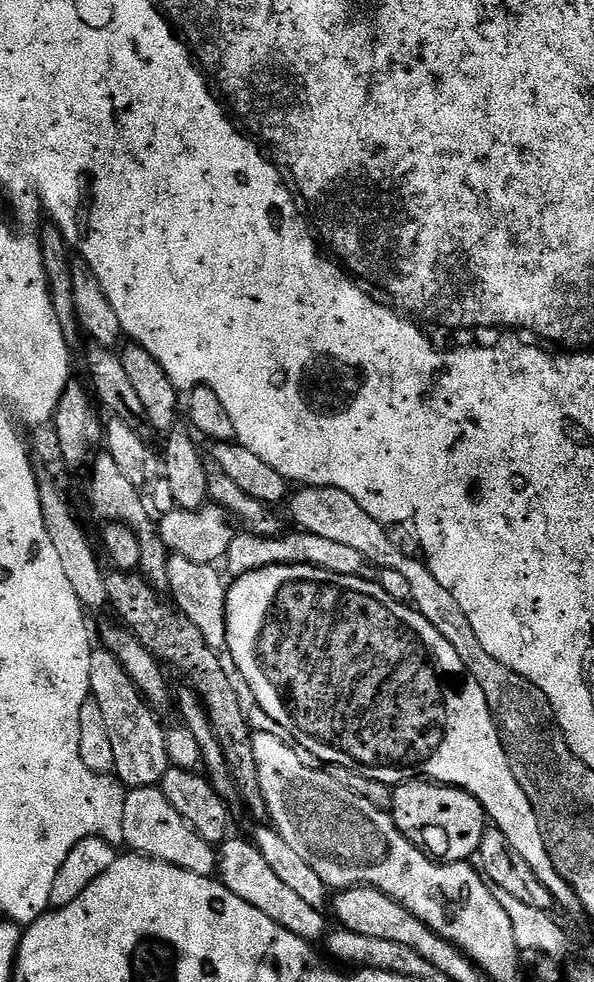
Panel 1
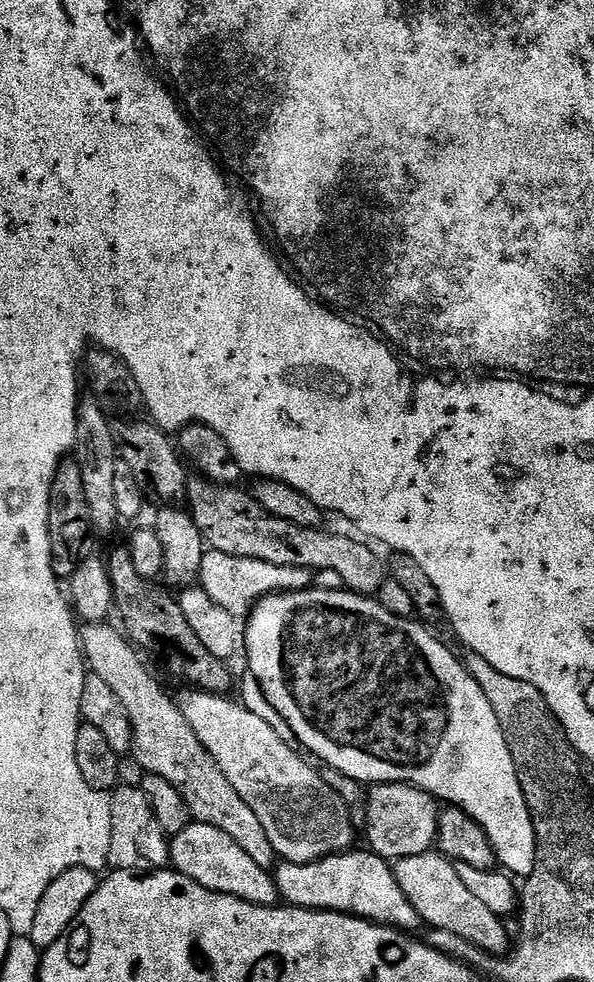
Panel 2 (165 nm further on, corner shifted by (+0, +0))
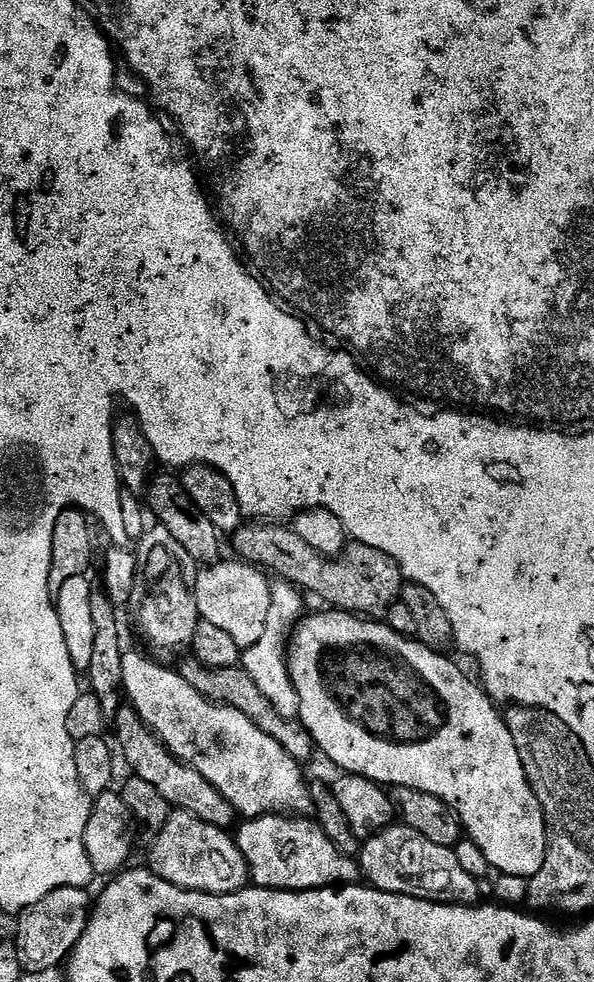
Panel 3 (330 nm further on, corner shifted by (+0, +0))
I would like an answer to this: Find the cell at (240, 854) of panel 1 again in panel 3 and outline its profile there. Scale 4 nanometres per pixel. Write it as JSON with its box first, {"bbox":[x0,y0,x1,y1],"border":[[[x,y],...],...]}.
{"bbox":[147,810,249,896],"border":[[[176,810],[169,815],[166,826],[159,828],[155,836],[156,841],[152,844],[147,863],[150,871],[166,882],[191,892],[209,892],[215,896],[239,892],[249,883],[246,862],[235,839],[225,829],[210,826],[189,812]]]}

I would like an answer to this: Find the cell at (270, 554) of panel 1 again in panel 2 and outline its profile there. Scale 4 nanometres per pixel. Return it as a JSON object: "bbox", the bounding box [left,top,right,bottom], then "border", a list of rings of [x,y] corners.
{"bbox":[198,550,314,618],"border":[[[208,550],[202,558],[198,584],[206,590],[206,594],[210,594],[210,598],[214,598],[214,602],[218,602],[218,606],[222,606],[222,610],[230,610],[230,614],[247,618],[252,615],[256,603],[263,600],[265,596],[275,596],[278,592],[297,592],[303,588],[313,587],[314,580],[312,579],[314,579],[314,573],[311,568],[274,566],[274,562],[262,562],[258,558],[242,558]]]}

